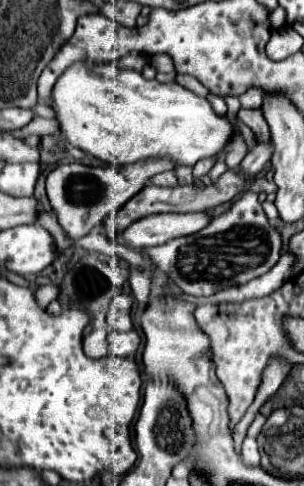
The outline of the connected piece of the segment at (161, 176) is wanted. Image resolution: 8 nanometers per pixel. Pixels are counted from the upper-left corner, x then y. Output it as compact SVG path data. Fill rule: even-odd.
M164 171L164 173L158 173L150 179L152 185L158 185L158 187L176 187L178 181L176 181L176 175L174 171Z

